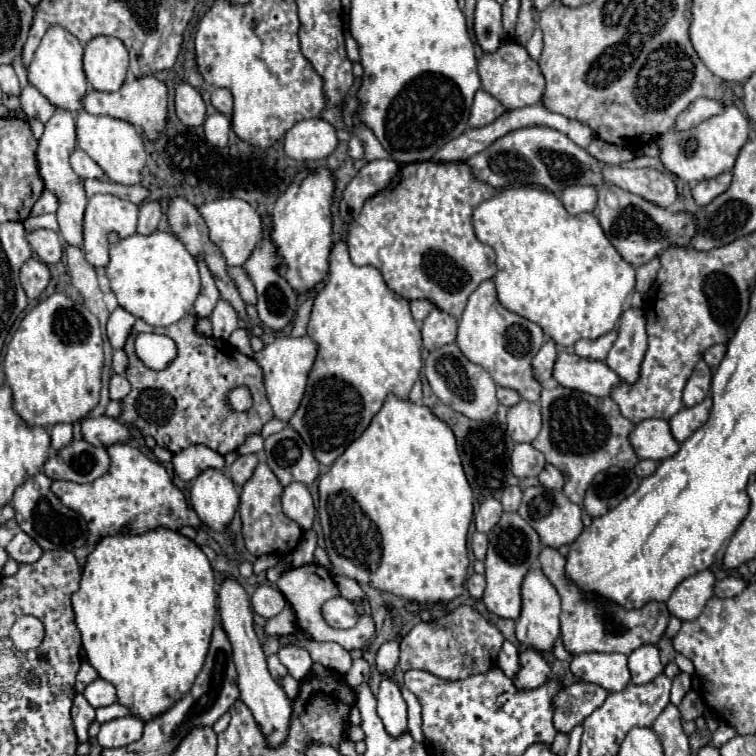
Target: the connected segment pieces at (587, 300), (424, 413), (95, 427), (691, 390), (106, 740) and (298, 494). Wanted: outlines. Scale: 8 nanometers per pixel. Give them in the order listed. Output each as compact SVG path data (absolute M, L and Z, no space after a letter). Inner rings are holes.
M518 185L504 187L494 197L480 203L474 209L472 225L478 241L490 245L496 251L498 273L494 283L500 303L506 309L540 325L558 347L572 347L578 339L596 339L616 327L622 305L630 291L634 291L636 271L612 247L594 213L568 215L552 191Z
M388 395L384 407L380 409L380 413L372 419L370 427L362 433L362 437L358 437L336 461L334 465L320 477L318 483L320 489L320 507L318 507L318 517L324 529L324 539L326 539L326 551L328 551L328 561L332 567L334 575L342 575L342 577L350 577L358 583L370 585L374 589L380 589L384 593L392 593L400 599L406 601L418 601L418 603L426 603L426 601L452 601L454 597L460 597L464 593L464 581L466 581L466 573L468 573L468 549L466 549L466 533L472 521L472 489L466 481L466 475L462 463L460 463L460 455L458 455L458 447L456 447L456 439L452 429L440 421L436 415L432 415L432 411L424 405L416 405L410 401L402 401L394 395Z
M86 417L82 421L82 437L94 447L110 447L116 443L126 443L130 439L130 429L114 417Z
M700 359L698 365L694 367L694 373L690 375L684 393L682 393L682 403L684 407L694 407L698 405L710 391L710 381L712 381L712 371L710 367Z
M122 717L112 719L100 727L98 743L102 747L126 747L128 743L134 743L142 737L144 721L136 717Z
M290 483L282 493L282 509L284 515L296 521L302 529L310 529L316 517L316 509L312 503L312 495L304 483Z

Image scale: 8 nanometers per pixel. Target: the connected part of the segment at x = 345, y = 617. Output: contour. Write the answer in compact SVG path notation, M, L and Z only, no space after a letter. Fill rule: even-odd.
M342 597L326 601L322 607L322 615L326 623L336 629L348 629L354 625L354 605L350 601L344 601Z

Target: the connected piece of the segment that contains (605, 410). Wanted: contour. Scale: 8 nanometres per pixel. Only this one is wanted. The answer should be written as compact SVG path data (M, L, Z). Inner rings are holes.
M556 385L556 387L546 387L542 391L540 407L542 407L542 431L532 441L532 447L542 451L546 461L562 471L562 475L566 477L564 495L568 495L568 499L572 503L582 505L588 485L600 471L614 467L614 465L620 469L632 469L640 461L630 443L630 433L634 429L634 423L620 415L620 409L616 407L616 403L610 397L594 397L588 393L580 393L580 391Z

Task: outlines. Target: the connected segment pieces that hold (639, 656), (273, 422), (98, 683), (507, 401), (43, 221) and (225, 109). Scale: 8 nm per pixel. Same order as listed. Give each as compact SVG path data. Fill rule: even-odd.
M644 645L644 647L638 647L636 651L632 651L632 655L628 657L628 665L630 665L630 673L632 673L632 683L636 683L636 685L650 683L664 671L656 645Z
M274 417L274 419L270 419L270 421L268 421L268 423L262 427L260 435L262 435L262 437L268 437L268 435L272 435L272 433L282 431L286 425L288 425L286 421L282 421L282 419L276 419L276 417Z
M104 679L92 681L92 683L86 687L84 697L86 697L86 701L88 701L92 707L96 707L96 709L98 709L98 707L108 707L108 705L112 705L112 703L118 701L116 689L114 689L108 681L104 681Z
M498 387L498 401L500 401L502 405L506 405L506 407L512 407L512 405L516 405L516 403L520 401L520 395L518 395L516 391L512 391L512 389Z
M36 217L36 221L30 221L30 219L26 219L26 231L28 229L52 229L52 231L58 231L58 221L56 221L56 217Z
M214 89L212 91L212 105L216 111L230 115L232 113L232 93L228 89Z

